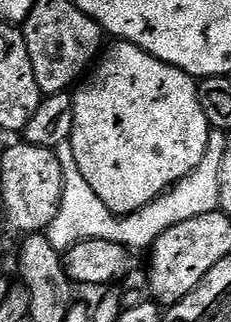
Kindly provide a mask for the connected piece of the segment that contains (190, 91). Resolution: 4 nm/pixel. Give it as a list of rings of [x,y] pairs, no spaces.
[[[116,41],[111,45],[113,47],[109,46],[99,56],[90,74],[75,88],[72,95],[74,129],[70,148],[71,162],[79,169],[86,185],[98,193],[113,216],[123,217],[153,203],[159,195],[198,169],[198,165],[202,165],[210,128],[206,113],[202,113],[202,105],[198,101],[198,83],[193,76],[163,63],[161,59],[155,59],[133,43]]]

